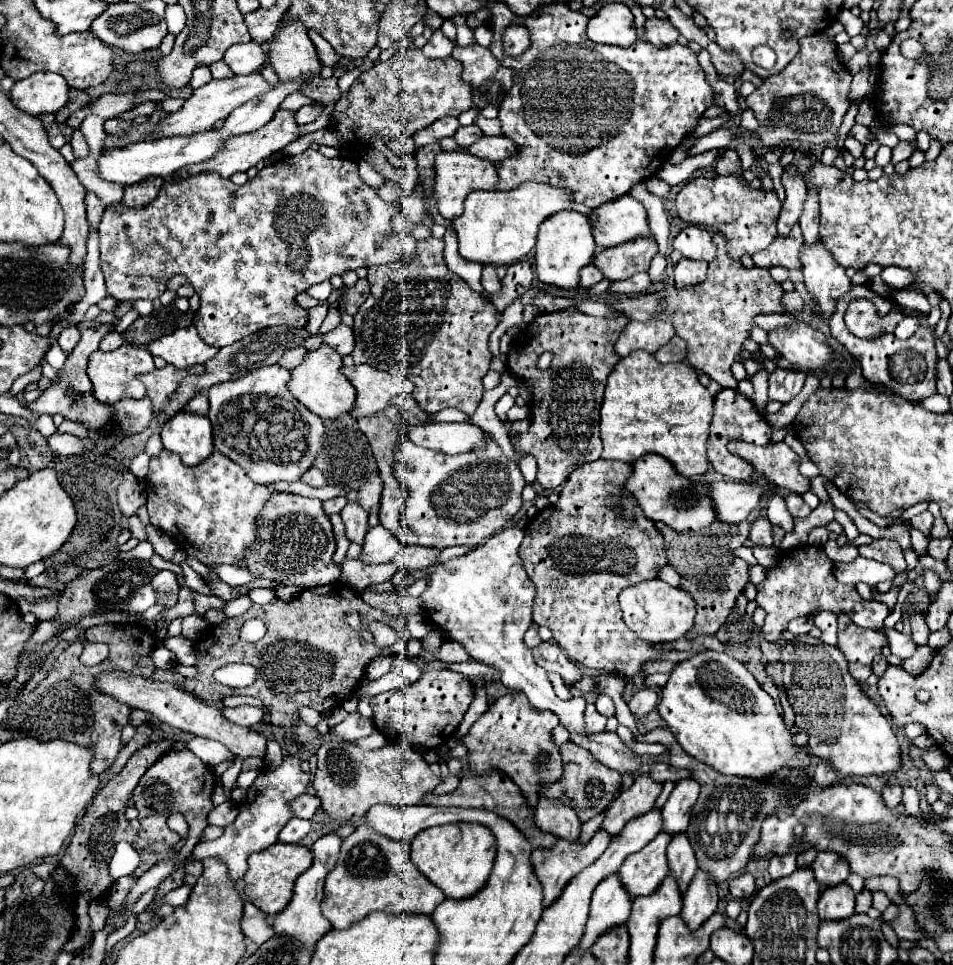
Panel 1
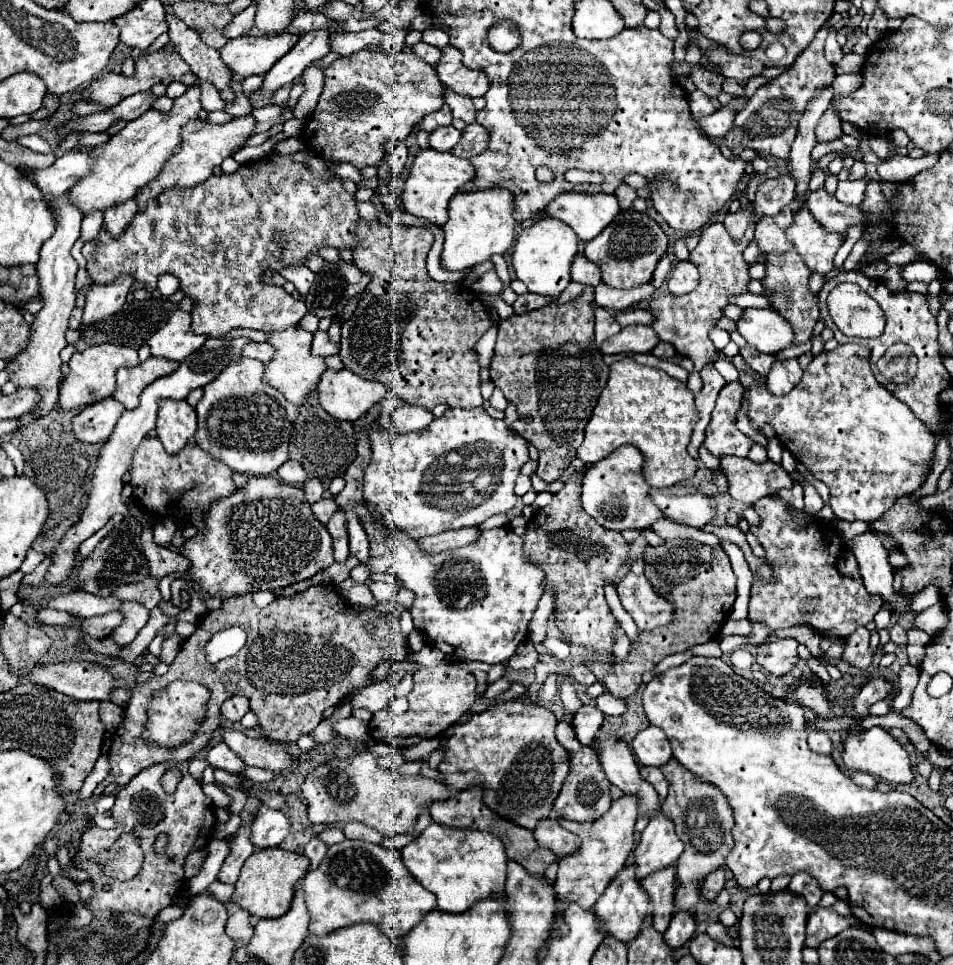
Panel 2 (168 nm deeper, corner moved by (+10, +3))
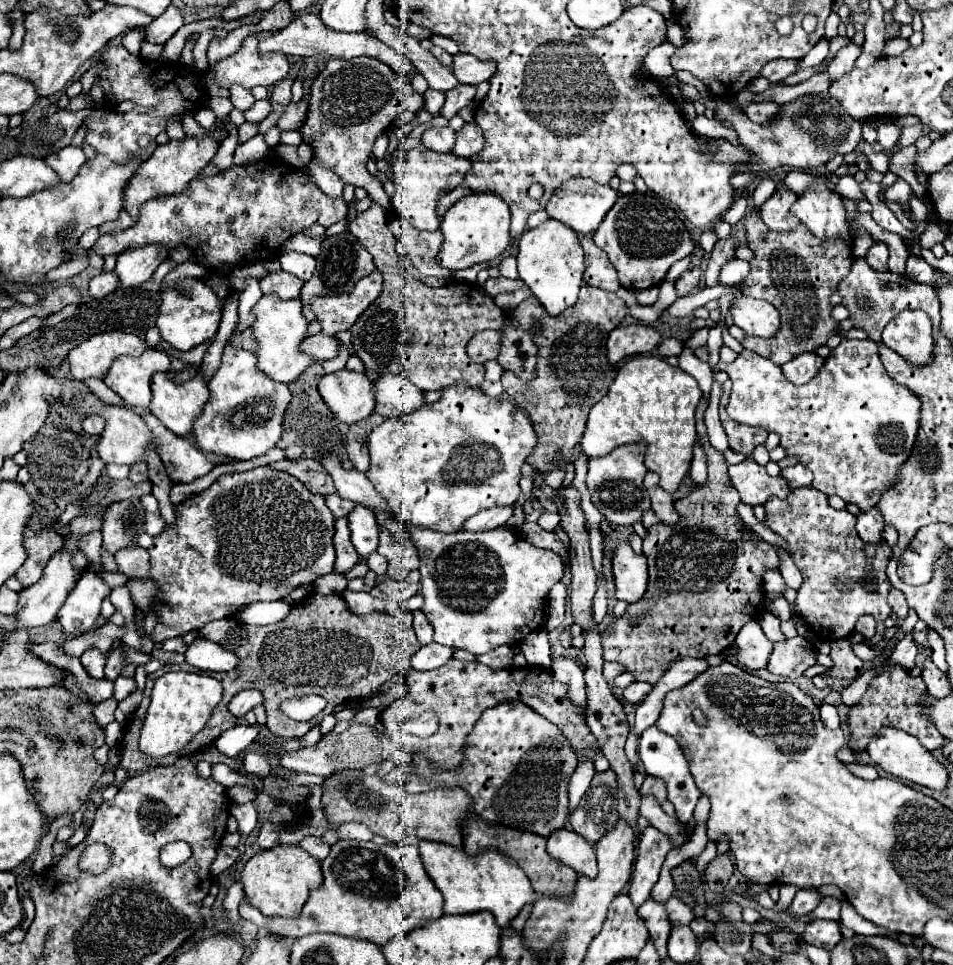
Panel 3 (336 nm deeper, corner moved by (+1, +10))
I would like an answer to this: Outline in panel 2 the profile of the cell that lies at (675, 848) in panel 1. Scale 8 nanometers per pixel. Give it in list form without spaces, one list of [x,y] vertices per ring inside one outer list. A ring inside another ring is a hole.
[[[668,865],[664,869],[658,869],[656,873],[650,873],[642,879],[644,889],[650,895],[652,901],[652,915],[654,915],[654,929],[660,929],[664,933],[670,925],[672,913],[674,913],[674,893],[676,893],[676,867]]]

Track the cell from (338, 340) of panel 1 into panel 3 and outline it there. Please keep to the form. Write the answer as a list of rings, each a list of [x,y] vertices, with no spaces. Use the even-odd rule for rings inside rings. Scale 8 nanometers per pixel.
[[[315,334],[315,336],[305,338],[299,344],[299,352],[311,356],[317,362],[331,360],[331,358],[335,358],[339,354],[337,352],[337,340],[333,336],[327,336],[327,334]]]

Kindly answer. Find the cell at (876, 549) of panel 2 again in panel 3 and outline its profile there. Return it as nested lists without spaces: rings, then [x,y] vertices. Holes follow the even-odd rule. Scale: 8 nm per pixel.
[[[877,506],[869,510],[861,510],[857,516],[857,532],[865,542],[879,542],[883,526],[885,526],[885,520],[877,510]]]

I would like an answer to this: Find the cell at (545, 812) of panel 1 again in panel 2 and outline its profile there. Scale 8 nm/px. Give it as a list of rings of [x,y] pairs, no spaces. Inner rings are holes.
[[[540,819],[534,829],[534,837],[542,847],[554,851],[560,857],[566,857],[578,851],[578,845],[580,845],[574,833],[566,831],[558,821],[552,821],[552,819]]]

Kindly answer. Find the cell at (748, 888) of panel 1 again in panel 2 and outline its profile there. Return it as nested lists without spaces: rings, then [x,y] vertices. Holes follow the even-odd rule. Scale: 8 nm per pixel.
[[[718,869],[718,871],[714,871],[714,873],[710,873],[704,881],[702,881],[702,895],[706,897],[706,899],[716,899],[718,897],[718,893],[724,889],[724,885],[726,885],[726,877],[724,877],[724,869]]]

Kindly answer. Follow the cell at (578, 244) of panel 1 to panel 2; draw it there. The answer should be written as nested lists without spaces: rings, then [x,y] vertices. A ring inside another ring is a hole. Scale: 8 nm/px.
[[[540,219],[532,227],[522,229],[512,253],[512,267],[530,293],[558,297],[570,283],[570,265],[578,253],[578,237],[570,225],[556,219]]]

